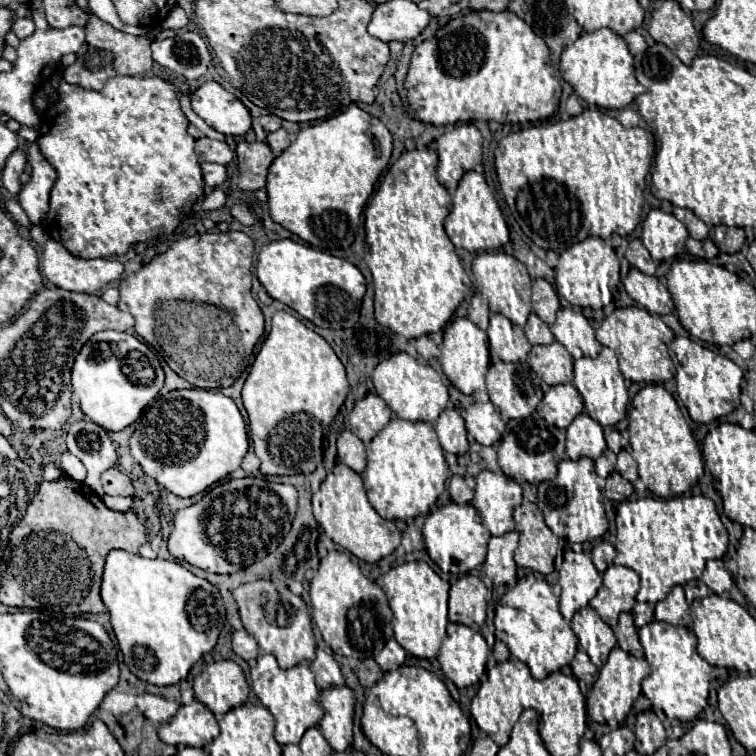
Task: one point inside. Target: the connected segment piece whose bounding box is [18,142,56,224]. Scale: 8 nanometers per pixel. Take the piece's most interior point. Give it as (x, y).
(33, 197)

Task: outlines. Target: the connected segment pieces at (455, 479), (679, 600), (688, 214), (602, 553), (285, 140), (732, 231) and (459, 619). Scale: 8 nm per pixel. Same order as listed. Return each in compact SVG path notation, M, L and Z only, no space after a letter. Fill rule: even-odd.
M452 476L450 484L448 484L448 492L456 504L468 504L474 498L474 490L464 482L462 476Z
M674 586L670 594L656 604L654 618L658 622L668 622L674 626L686 626L686 628L692 626L692 616L682 586Z
M674 208L672 210L672 214L680 220L680 222L684 222L684 226L688 228L688 232L690 232L690 236L692 238L696 238L696 240L706 240L708 238L708 232L710 232L710 228L692 212L692 210L688 210L688 208Z
M604 540L598 542L598 544L594 546L594 550L592 550L592 560L594 560L594 566L598 568L600 574L612 564L614 556L616 556L614 546L612 546L610 542L604 542Z
M280 128L280 130L270 132L270 134L266 136L266 144L268 144L270 150L274 152L274 156L278 156L278 154L282 154L282 152L290 146L290 136L288 136L288 132L286 132L284 128Z
M719 225L714 228L714 239L722 252L738 252L746 240L744 230L737 227Z
M466 574L456 584L450 586L448 618L456 624L480 626L486 620L486 586L474 576Z

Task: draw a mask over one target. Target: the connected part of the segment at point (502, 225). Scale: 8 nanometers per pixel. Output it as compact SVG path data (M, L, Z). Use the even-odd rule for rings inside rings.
M466 172L456 188L456 194L452 194L452 210L444 222L446 234L452 240L456 248L466 248L470 252L486 252L496 250L510 242L508 238L508 226L506 220L494 200L492 190L488 188L484 176L480 172Z

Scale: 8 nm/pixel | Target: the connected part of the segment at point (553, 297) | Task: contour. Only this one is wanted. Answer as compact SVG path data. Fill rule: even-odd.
M536 278L532 282L532 308L546 324L552 324L556 320L556 314L560 310L558 294L544 278Z

